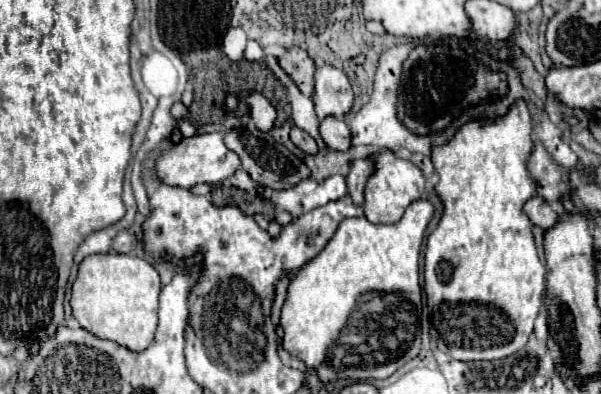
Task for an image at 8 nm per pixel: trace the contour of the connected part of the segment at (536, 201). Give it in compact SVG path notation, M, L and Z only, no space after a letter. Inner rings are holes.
M534 195L526 205L524 205L524 213L530 217L530 221L542 229L550 229L554 227L560 217L558 213L540 197L540 195Z

